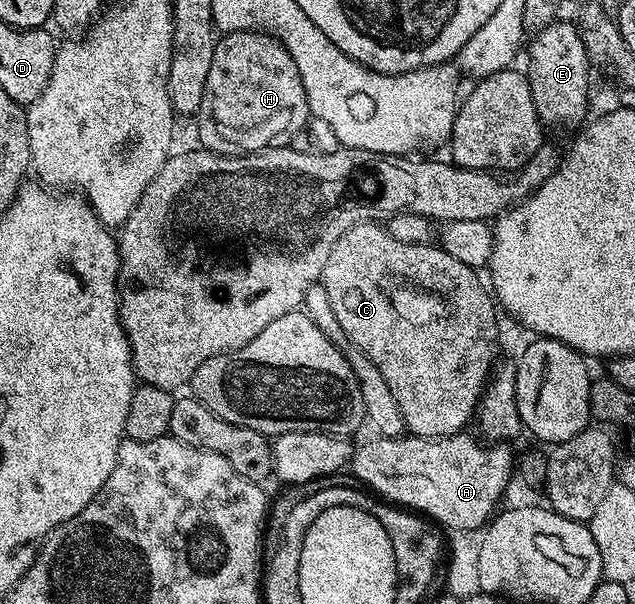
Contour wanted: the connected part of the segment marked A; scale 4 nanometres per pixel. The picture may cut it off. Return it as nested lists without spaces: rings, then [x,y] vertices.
[[[467,433],[447,435],[444,439],[374,438],[354,448],[349,460],[349,471],[352,471],[361,482],[368,483],[372,487],[368,488],[376,496],[400,508],[410,509],[434,521],[440,528],[449,527],[448,529],[452,532],[478,532],[496,514],[500,506],[498,505],[499,498],[506,493],[507,486],[511,483],[511,473],[513,477],[513,453],[511,457],[511,451],[507,448],[509,446],[485,445],[487,447],[482,447],[477,440],[470,439]]]

